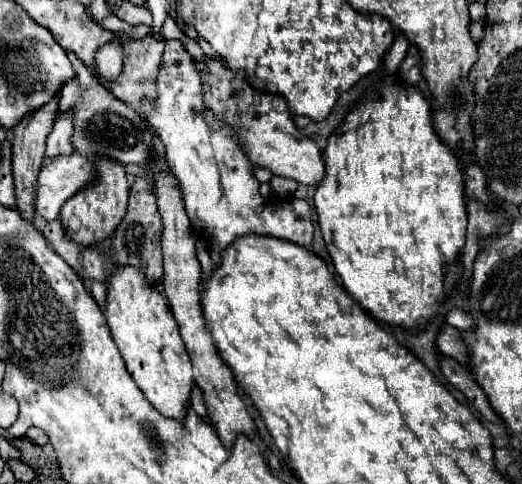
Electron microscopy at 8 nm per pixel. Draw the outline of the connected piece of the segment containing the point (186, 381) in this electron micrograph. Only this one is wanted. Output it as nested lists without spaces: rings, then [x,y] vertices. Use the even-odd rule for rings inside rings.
[[[118,267],[114,275],[110,275],[108,303],[104,307],[104,315],[128,371],[146,399],[164,417],[184,421],[186,409],[190,407],[190,393],[196,383],[188,351],[178,331],[178,323],[166,299],[146,283],[146,277],[140,269]]]

